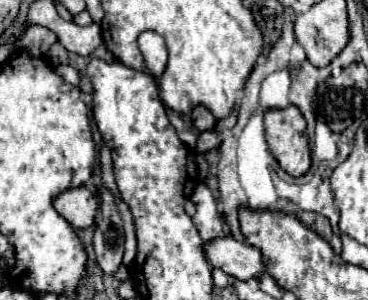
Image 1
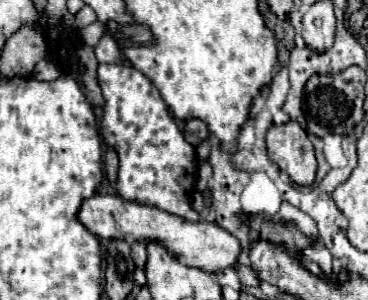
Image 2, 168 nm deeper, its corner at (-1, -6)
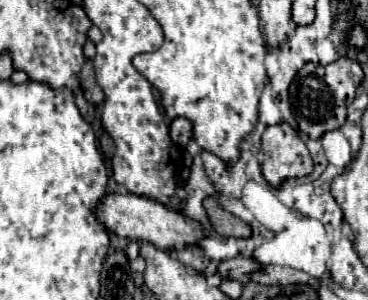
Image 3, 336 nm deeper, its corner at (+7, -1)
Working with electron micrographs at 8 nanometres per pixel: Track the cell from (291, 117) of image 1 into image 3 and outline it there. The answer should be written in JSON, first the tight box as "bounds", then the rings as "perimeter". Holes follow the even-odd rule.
{"bounds":[262,123,312,187],"perimeter":[[[288,123],[266,127],[262,135],[262,151],[266,155],[262,177],[272,187],[280,187],[288,177],[304,177],[312,173],[312,157],[306,143]]]}

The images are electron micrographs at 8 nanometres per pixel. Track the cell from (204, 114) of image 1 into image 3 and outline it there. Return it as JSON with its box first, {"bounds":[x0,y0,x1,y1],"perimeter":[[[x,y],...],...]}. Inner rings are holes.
{"bounds":[170,117,192,147],"perimeter":[[[178,117],[170,123],[170,139],[180,145],[186,147],[186,143],[192,139],[192,123],[184,117]]]}

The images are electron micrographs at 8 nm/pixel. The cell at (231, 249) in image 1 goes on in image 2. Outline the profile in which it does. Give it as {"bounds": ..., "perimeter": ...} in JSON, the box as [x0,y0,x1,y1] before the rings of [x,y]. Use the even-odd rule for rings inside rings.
{"bounds":[78,194,240,274],"perimeter":[[[94,194],[94,196],[86,198],[78,210],[78,220],[80,220],[80,224],[84,224],[88,228],[90,234],[104,238],[104,240],[118,238],[118,240],[126,240],[128,244],[158,240],[182,264],[200,268],[204,272],[218,274],[218,272],[224,272],[226,268],[234,268],[238,264],[238,256],[240,256],[238,238],[224,232],[224,228],[220,228],[218,224],[210,224],[210,222],[192,224],[186,220],[180,220],[174,214],[162,212],[158,208],[140,206],[136,202],[124,202],[118,194],[114,194],[114,196]]]}

